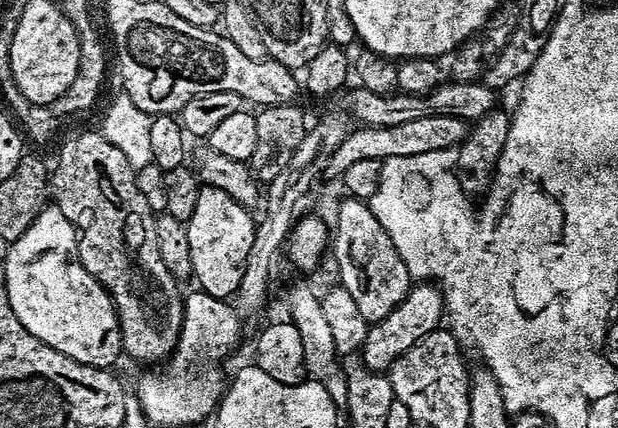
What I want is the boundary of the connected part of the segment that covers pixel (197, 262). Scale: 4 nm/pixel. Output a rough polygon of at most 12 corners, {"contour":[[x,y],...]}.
{"contour":[[203,186],[189,210],[197,287],[237,293],[254,241],[251,209]]}

